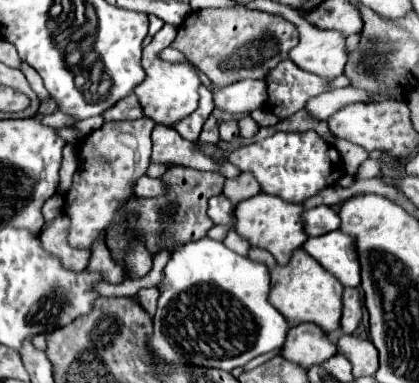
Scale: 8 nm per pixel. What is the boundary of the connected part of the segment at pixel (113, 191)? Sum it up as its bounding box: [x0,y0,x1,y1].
[66,117,158,247]

